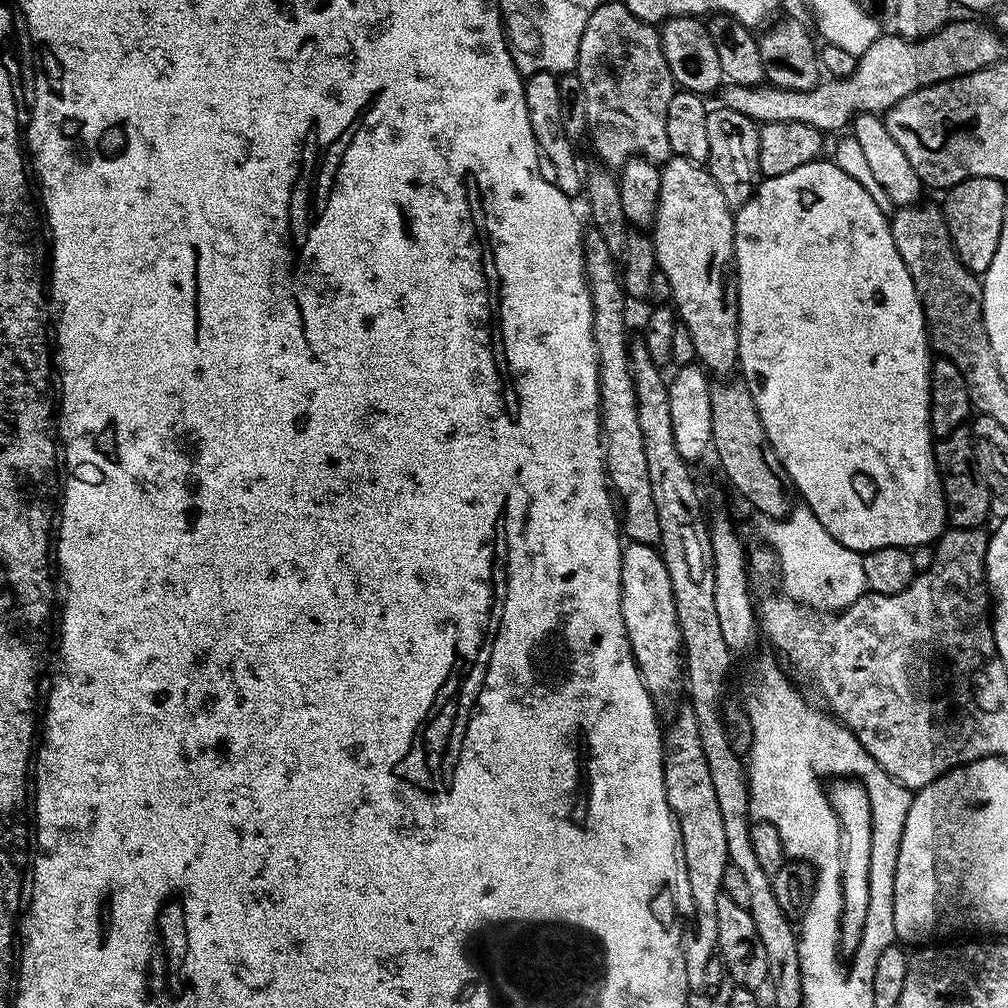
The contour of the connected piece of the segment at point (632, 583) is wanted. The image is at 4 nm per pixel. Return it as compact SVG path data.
M625 543L620 550L620 605L622 622L626 626L628 641L636 664L640 668L640 677L644 679L646 690L652 696L657 709L664 710L675 702L675 692L682 688L684 658L680 643L678 614L674 606L674 590L670 590L670 574L666 574L666 562L660 555L659 547L650 544Z

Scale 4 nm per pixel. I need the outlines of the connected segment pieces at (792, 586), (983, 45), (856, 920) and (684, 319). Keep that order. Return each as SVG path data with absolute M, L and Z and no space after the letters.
M806 506L793 507L783 518L764 518L759 522L760 532L769 544L765 545L778 561L778 568L780 564L783 595L809 610L843 610L865 595L868 583L866 574L862 574L863 555L842 546Z
M976 20L948 22L939 31L924 39L904 39L882 34L857 59L856 72L840 79L828 78L810 90L782 90L771 86L742 86L729 83L723 89L723 107L738 110L760 124L770 122L802 122L822 134L847 129L862 112L883 114L899 100L943 80L974 74L974 70L1000 63L1005 55L1001 33L995 27Z
M840 780L835 784L837 785L832 792L829 791L828 797L829 804L835 810L843 842L841 853L843 908L839 949L843 955L852 956L861 941L866 914L869 912L869 866L873 844L873 818L869 794L863 783L856 780Z
M672 156L663 161L659 171L660 197L656 218L650 227L656 267L670 278L671 303L679 323L684 324L686 330L690 330L690 338L694 338L696 360L713 377L731 377L737 371L740 358L736 306L729 300L729 273L728 276L724 273L734 260L733 209L729 208L718 182L714 182L704 164Z

